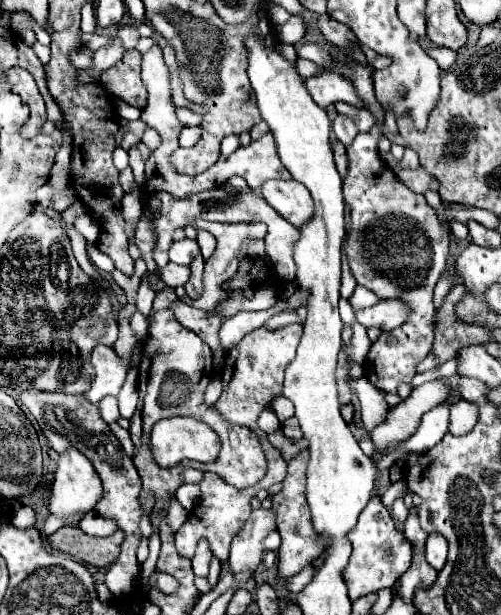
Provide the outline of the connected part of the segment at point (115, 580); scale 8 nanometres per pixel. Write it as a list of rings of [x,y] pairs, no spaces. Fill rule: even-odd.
[[[25,389],[19,393],[21,403],[29,409],[29,413],[37,419],[41,425],[45,437],[49,439],[51,447],[57,453],[63,453],[71,447],[81,451],[95,467],[103,481],[103,499],[95,507],[95,513],[101,517],[111,517],[119,523],[119,529],[125,531],[125,543],[121,547],[119,559],[107,569],[105,585],[115,597],[129,595],[139,577],[139,565],[137,565],[137,547],[141,543],[141,531],[139,531],[139,521],[141,521],[141,507],[139,507],[139,491],[141,491],[141,479],[139,473],[135,471],[135,465],[131,457],[125,455],[121,443],[117,437],[111,433],[109,425],[103,421],[97,405],[87,401],[83,395],[65,395],[65,393],[55,393],[55,391],[37,391],[37,389]]]

